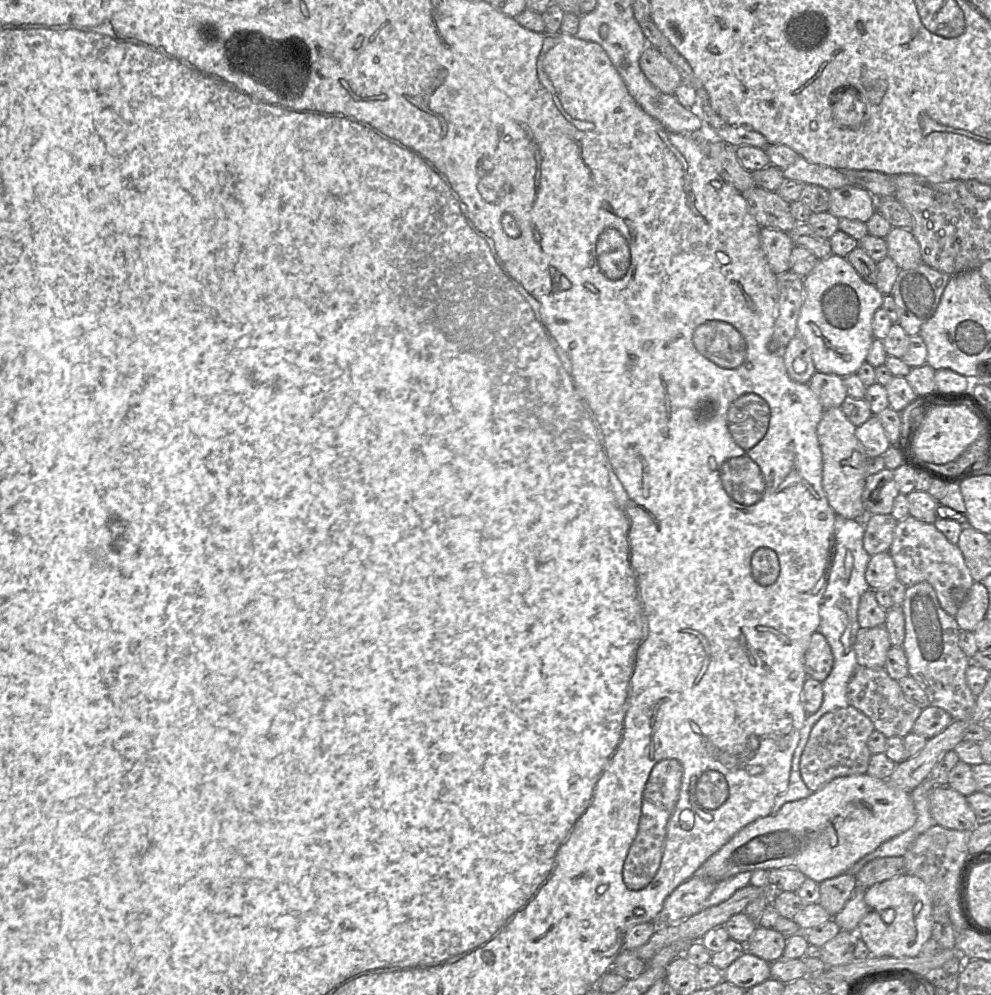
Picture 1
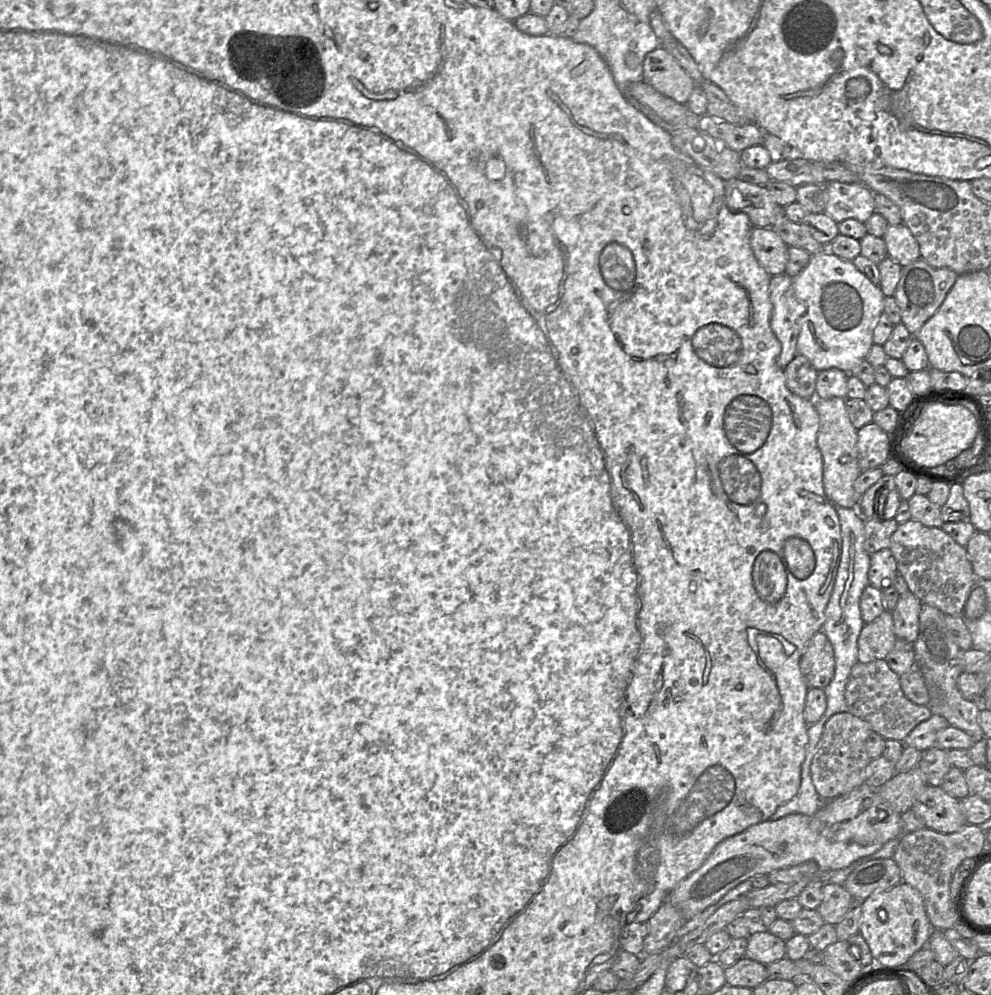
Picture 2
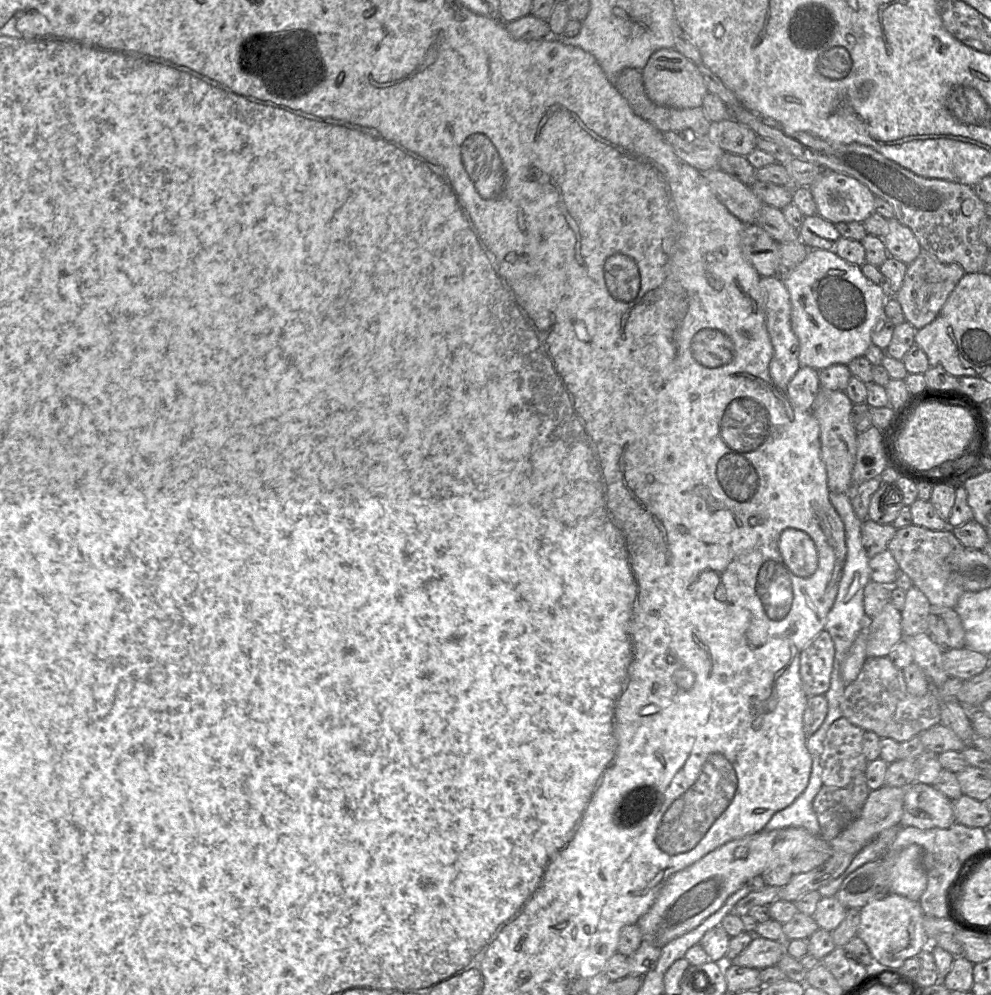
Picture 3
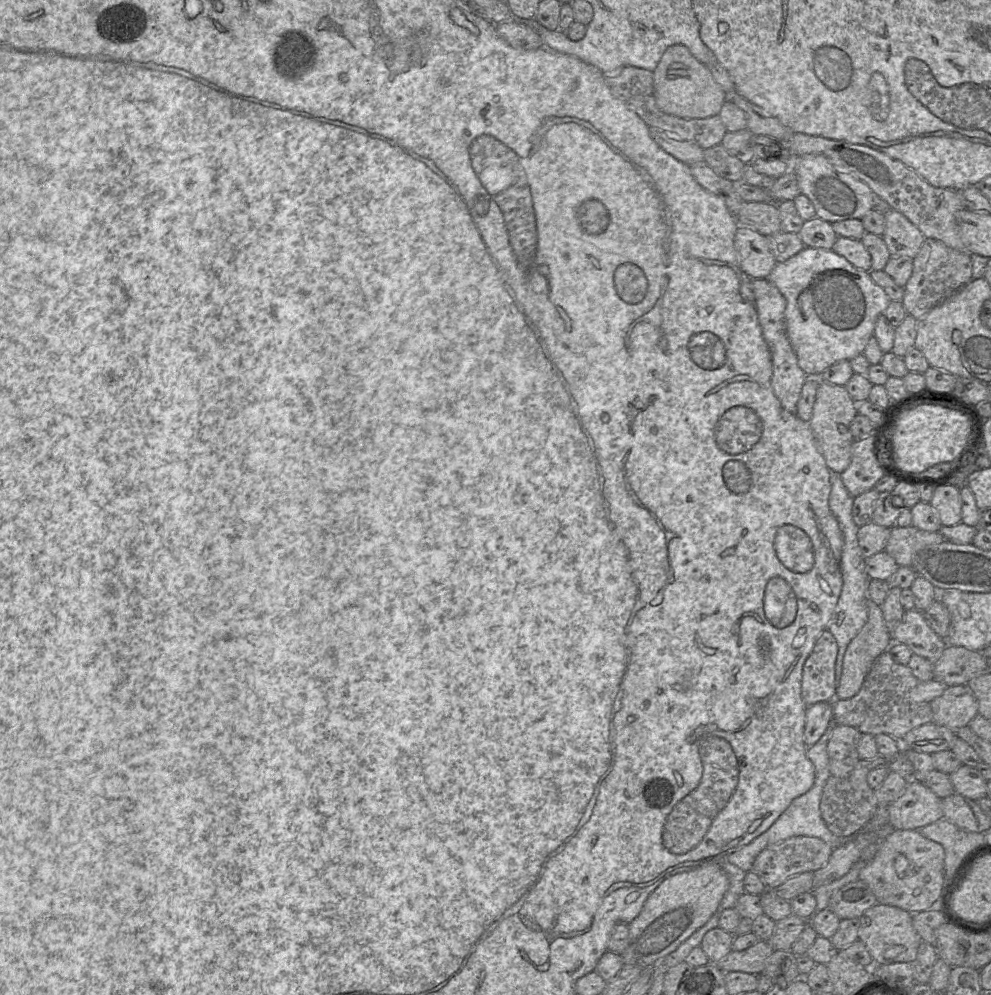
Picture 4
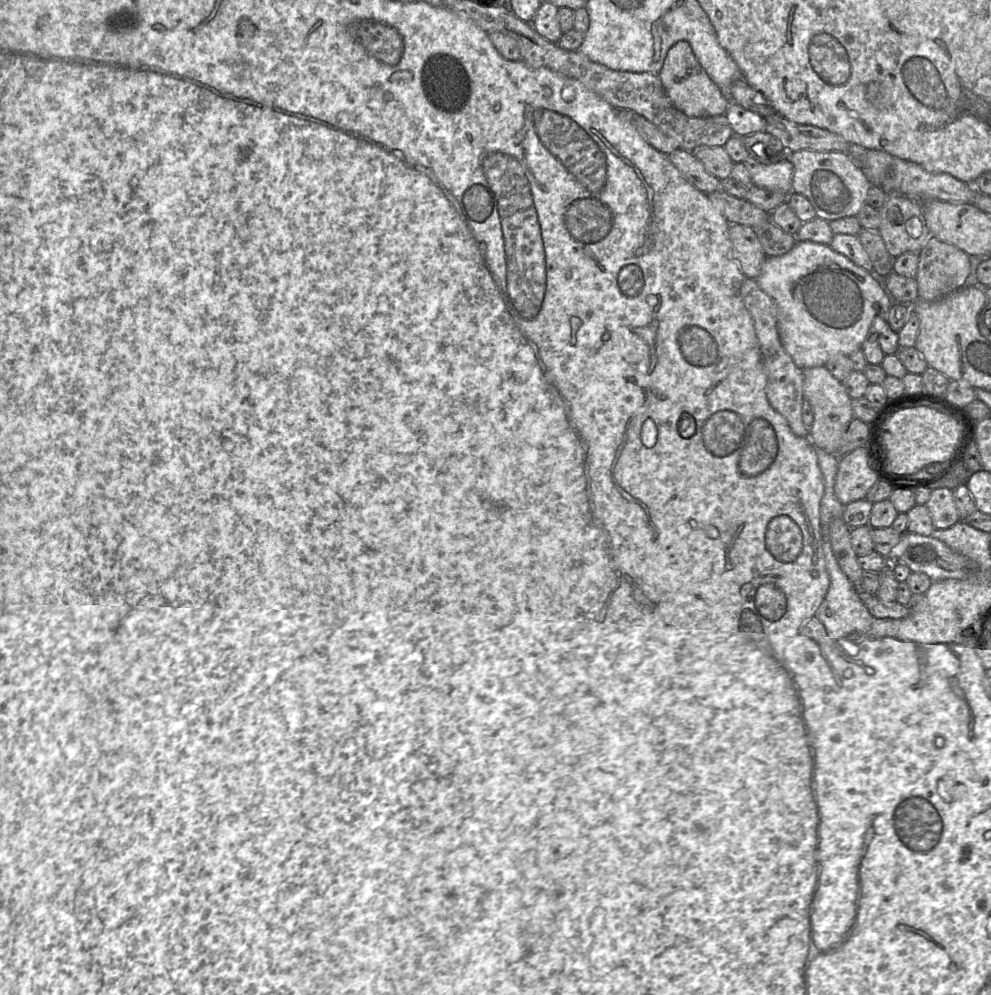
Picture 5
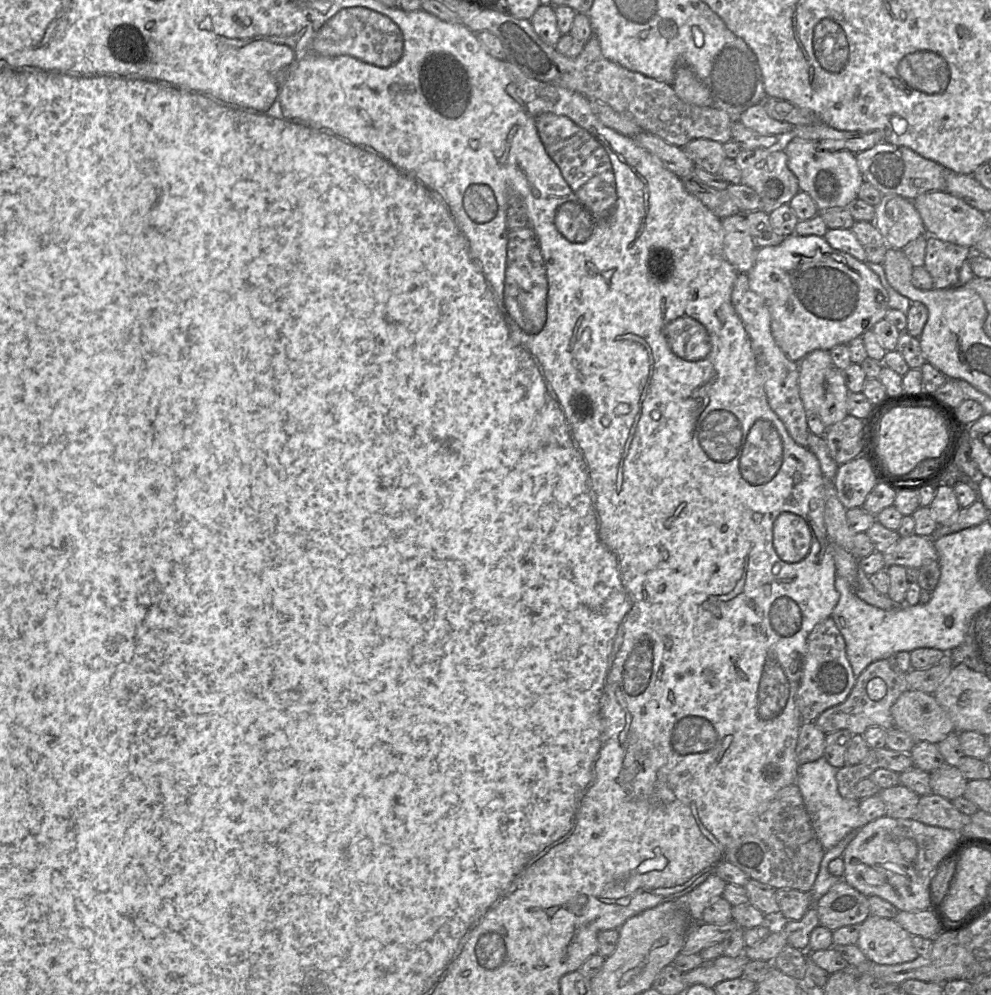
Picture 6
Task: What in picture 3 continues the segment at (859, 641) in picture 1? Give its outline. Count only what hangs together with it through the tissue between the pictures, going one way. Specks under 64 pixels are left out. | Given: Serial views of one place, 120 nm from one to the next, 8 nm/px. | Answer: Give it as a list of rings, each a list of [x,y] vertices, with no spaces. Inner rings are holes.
[[[888,602],[881,612],[867,619],[867,658],[888,656],[903,639],[901,611]]]

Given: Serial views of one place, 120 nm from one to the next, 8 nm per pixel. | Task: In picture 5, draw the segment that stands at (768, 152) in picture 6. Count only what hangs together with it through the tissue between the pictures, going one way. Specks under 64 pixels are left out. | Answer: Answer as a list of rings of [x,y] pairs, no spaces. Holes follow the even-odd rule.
[[[749,156],[744,162],[754,186],[782,192],[793,192],[794,165],[790,159],[765,164]]]

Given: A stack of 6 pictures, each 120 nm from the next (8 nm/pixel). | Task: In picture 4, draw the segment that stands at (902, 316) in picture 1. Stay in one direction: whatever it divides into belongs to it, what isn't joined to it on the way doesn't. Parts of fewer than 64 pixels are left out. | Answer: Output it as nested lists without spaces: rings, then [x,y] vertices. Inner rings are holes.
[[[925,239],[913,258],[913,270],[904,286],[902,304],[908,315],[921,319],[972,279],[972,258],[968,252],[959,252],[935,239]]]

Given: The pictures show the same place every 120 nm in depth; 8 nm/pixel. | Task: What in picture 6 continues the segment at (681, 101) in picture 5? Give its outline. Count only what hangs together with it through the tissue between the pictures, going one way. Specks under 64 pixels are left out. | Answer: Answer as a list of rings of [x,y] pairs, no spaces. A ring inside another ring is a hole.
[[[679,65],[676,68],[671,86],[676,95],[687,103],[702,107],[710,107],[713,104],[709,89],[688,66]]]

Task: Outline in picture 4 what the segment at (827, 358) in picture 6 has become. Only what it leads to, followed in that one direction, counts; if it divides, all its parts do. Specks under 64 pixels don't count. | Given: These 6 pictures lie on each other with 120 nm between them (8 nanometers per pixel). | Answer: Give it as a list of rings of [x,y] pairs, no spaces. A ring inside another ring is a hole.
[[[819,381],[809,425],[826,465],[833,473],[841,474],[850,465],[855,441],[851,433],[851,424],[856,414],[856,402],[845,386]]]

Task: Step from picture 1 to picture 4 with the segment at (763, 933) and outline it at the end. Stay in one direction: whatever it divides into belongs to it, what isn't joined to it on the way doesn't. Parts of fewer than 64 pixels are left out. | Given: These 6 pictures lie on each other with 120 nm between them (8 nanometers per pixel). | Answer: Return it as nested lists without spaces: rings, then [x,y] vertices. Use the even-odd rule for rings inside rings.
[[[758,941],[754,946],[742,950],[732,950],[721,962],[717,963],[724,972],[744,972],[761,975],[768,958],[774,949],[768,941]]]

